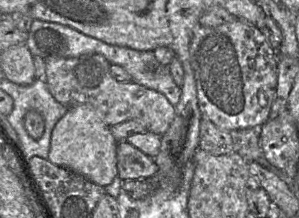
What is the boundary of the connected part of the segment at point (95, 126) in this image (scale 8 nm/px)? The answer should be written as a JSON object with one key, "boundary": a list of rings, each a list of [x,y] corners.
{"boundary":[[[78,104],[67,108],[67,112],[51,132],[48,160],[97,185],[102,187],[110,185],[118,176],[118,142],[111,133],[111,126],[106,124],[101,114],[89,104]]]}

